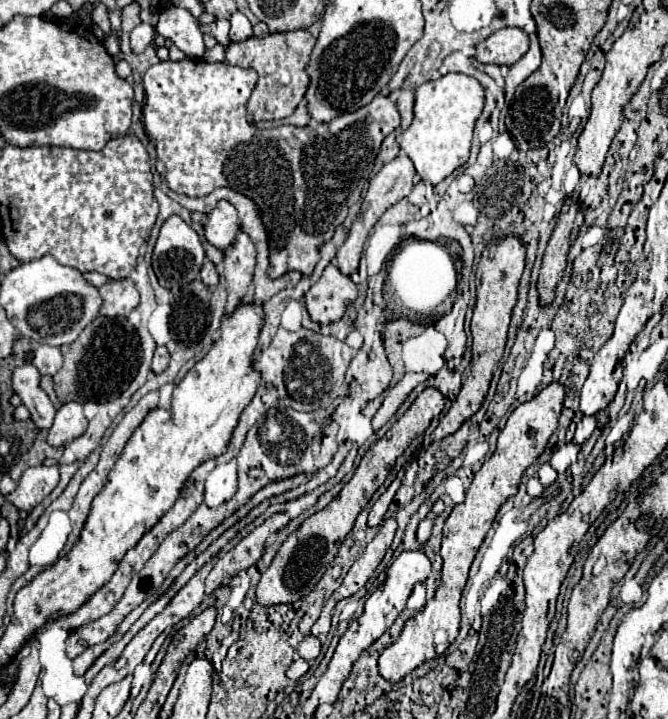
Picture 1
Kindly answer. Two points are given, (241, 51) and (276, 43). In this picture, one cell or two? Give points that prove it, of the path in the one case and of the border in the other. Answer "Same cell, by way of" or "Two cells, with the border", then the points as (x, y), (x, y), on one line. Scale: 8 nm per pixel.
Same cell, by way of (241, 50), (260, 55)

